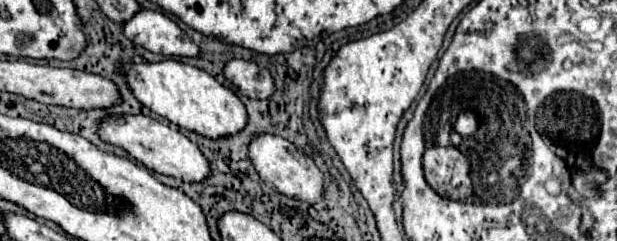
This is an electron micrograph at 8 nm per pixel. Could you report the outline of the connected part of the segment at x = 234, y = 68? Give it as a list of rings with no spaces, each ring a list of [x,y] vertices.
[[[230,59],[224,65],[224,77],[250,99],[268,99],[274,93],[270,71],[258,67],[254,61]]]

